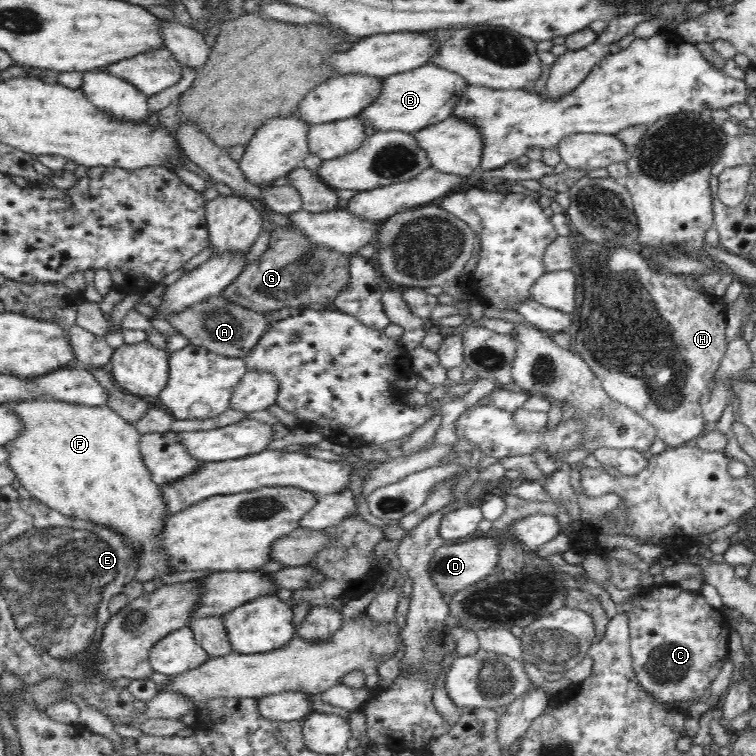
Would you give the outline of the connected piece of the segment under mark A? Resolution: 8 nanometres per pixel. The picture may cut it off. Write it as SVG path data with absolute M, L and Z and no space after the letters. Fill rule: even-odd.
M221 295L190 305L178 314L170 314L170 316L157 314L155 318L166 319L177 329L178 333L183 334L189 340L190 345L208 349L217 355L236 358L244 358L257 345L267 325L263 313L228 302Z

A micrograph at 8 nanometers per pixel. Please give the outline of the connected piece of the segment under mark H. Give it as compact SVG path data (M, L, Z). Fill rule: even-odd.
M574 233L574 237L574 262L582 268L584 280L579 285L583 287L583 294L586 298L583 300L584 304L582 304L582 326L580 326L580 332L578 332L571 349L578 353L584 359L584 362L588 364L590 370L600 378L600 384L610 398L622 403L624 406L630 407L630 410L637 412L654 426L657 430L657 436L667 445L666 450L683 446L688 440L702 435L707 428L704 424L700 398L711 391L710 386L715 382L715 372L718 370L727 350L725 331L727 318L723 297L704 295L704 293L690 289L684 282L686 279L692 277L690 275L672 274L671 272L662 272L661 270L650 268L646 259L642 258L639 252L630 252L630 250L624 247L616 246L606 248L602 242L592 242L582 239L577 233Z

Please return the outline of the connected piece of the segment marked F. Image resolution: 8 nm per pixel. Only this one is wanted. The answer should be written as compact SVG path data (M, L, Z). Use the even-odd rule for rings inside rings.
M40 397L35 399L28 399L25 401L17 402L11 407L11 410L17 414L22 421L23 429L20 431L19 437L16 437L13 441L6 443L6 451L10 452L10 458L8 458L7 466L18 476L20 485L24 487L29 493L31 493L34 499L42 501L47 504L49 508L56 510L60 514L64 514L69 518L78 518L79 520L86 520L87 522L94 522L99 526L104 526L110 530L116 530L124 535L126 543L138 551L138 570L135 574L135 578L144 583L146 581L152 581L155 579L161 579L162 572L172 574L178 570L171 570L169 566L169 556L159 548L159 534L164 530L166 526L166 518L170 515L166 513L165 502L162 500L161 487L153 482L152 474L146 467L144 459L142 459L142 452L140 452L139 442L141 434L138 429L131 422L122 418L116 411L112 410L108 405L102 406L88 406L84 404L76 404L74 402L64 402L58 399L52 399L50 397Z

